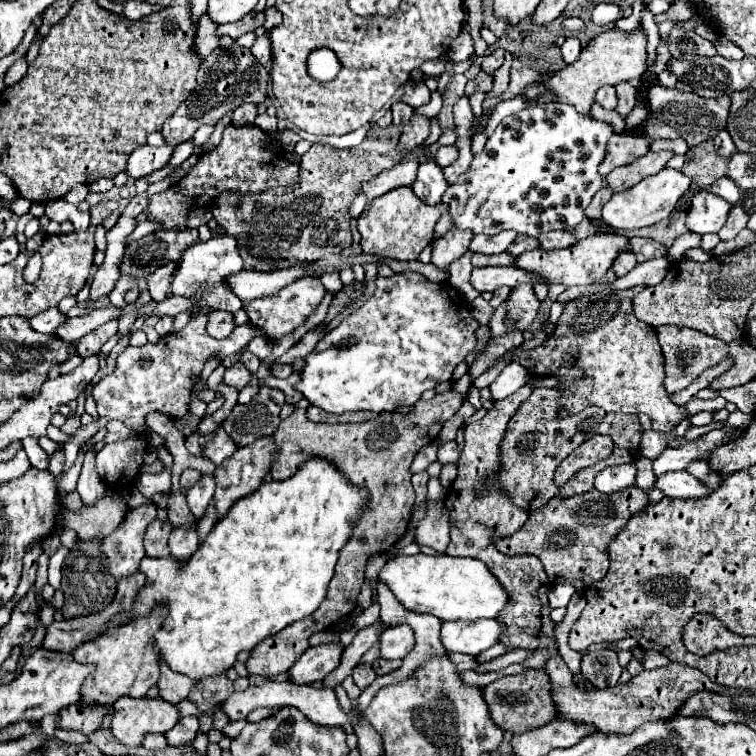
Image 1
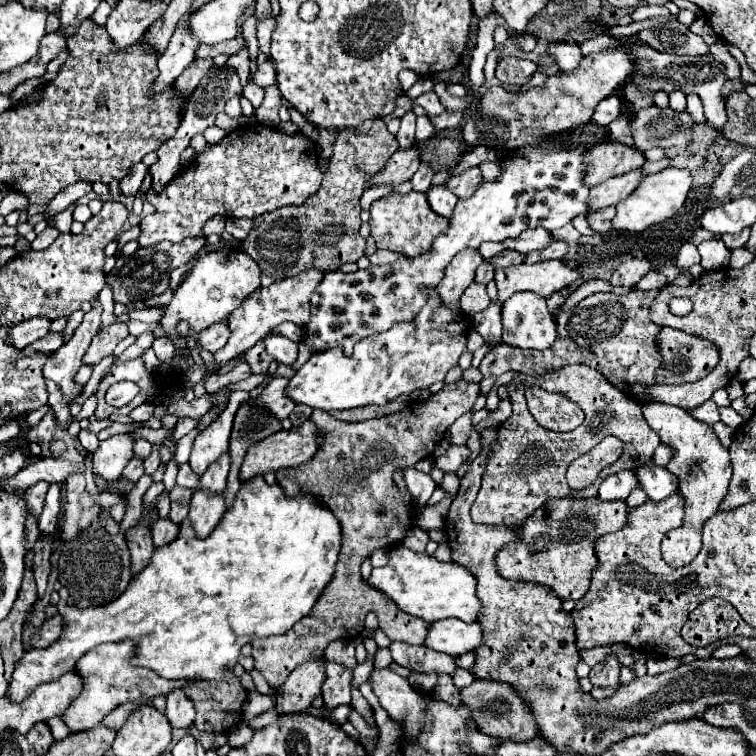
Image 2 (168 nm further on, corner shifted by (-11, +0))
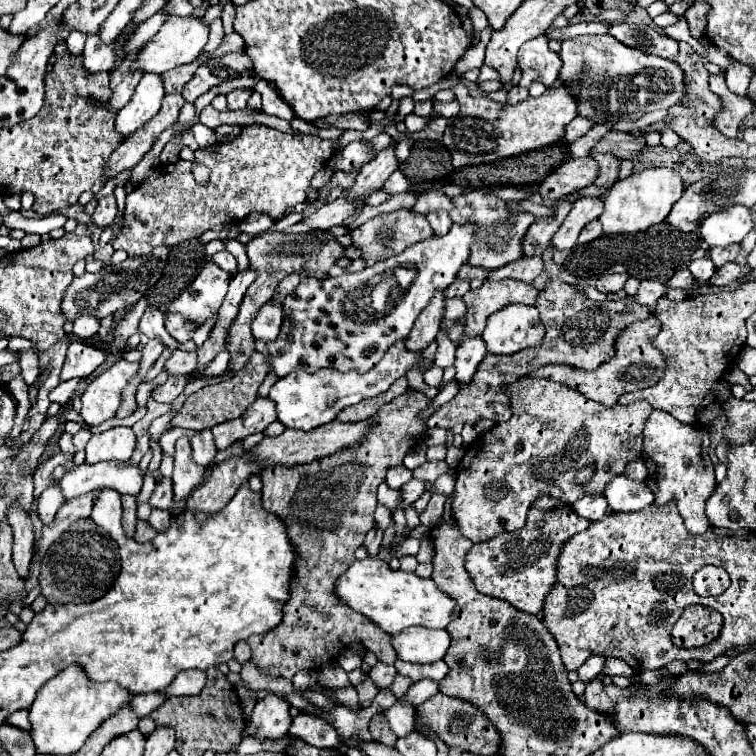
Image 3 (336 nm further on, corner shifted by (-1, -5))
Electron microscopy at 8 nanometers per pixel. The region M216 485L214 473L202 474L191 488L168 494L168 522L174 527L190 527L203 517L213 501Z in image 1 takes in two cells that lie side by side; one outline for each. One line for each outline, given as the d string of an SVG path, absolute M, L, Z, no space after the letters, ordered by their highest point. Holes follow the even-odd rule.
M214 473L202 474L200 480L191 488L184 490L184 496L194 518L203 517L213 501L216 485Z
M183 490L168 494L168 522L174 527L190 527L196 523L196 518L190 512Z

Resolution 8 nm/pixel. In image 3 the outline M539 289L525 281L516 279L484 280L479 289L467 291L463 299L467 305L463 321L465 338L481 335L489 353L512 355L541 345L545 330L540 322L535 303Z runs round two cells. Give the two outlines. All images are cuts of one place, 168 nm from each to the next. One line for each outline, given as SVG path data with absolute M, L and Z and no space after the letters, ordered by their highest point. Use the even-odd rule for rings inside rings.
M516 279L484 280L479 289L467 291L463 299L467 305L463 321L465 338L481 335L488 317L511 303L535 306L539 289Z
M511 303L488 317L482 339L489 353L512 355L541 345L545 330L536 306Z

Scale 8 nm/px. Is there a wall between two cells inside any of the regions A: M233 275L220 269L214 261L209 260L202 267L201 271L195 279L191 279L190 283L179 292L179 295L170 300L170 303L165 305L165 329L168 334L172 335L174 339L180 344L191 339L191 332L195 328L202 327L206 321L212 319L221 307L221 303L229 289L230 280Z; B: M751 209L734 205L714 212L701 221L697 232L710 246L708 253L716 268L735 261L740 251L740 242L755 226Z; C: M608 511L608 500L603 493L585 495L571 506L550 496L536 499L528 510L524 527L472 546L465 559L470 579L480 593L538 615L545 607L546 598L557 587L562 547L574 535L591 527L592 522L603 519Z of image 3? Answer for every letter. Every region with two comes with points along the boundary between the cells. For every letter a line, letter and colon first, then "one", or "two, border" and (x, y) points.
A: two, border (165, 316), (170, 313), (177, 313), (188, 324), (195, 327)
B: two, border (738, 244), (734, 242), (725, 246), (714, 245), (710, 248)
C: two, border (571, 506), (579, 515), (593, 521)

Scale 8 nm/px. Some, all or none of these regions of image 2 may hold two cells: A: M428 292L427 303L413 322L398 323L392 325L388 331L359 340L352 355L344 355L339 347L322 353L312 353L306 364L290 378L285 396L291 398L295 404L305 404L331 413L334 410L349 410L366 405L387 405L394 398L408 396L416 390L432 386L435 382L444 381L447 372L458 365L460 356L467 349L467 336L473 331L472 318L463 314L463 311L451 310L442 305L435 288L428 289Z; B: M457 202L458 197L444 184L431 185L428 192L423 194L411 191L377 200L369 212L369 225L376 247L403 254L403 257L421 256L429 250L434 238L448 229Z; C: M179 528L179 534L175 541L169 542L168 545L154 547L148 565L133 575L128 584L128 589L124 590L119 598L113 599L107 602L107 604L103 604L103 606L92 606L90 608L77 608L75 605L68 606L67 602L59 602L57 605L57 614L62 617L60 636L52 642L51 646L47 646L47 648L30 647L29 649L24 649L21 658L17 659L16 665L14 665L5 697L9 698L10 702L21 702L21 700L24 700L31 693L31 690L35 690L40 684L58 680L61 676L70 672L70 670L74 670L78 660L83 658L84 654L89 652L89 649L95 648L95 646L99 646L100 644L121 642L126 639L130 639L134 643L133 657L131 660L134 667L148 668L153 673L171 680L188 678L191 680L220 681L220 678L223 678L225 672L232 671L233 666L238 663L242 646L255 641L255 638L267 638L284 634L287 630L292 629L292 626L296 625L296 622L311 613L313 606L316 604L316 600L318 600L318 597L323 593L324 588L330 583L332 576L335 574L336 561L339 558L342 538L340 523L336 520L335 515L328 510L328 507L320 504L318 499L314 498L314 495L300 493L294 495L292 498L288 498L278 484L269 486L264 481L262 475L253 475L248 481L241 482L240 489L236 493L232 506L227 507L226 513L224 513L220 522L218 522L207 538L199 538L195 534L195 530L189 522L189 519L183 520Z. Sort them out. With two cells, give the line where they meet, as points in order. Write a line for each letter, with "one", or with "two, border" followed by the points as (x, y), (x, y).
A: one
B: two, border (426, 193), (429, 206), (448, 221)
C: one

